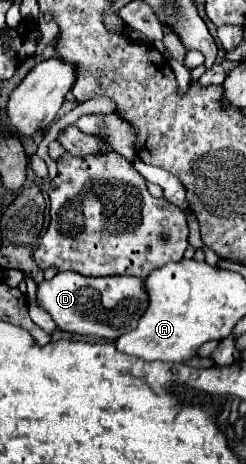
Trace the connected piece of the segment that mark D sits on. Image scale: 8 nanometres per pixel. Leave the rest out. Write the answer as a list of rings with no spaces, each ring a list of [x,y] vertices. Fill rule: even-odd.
[[[61,271],[53,279],[43,279],[37,285],[37,305],[43,307],[65,333],[115,341],[137,327],[143,309],[147,309],[147,295],[143,281],[137,277],[85,277],[75,271]]]

